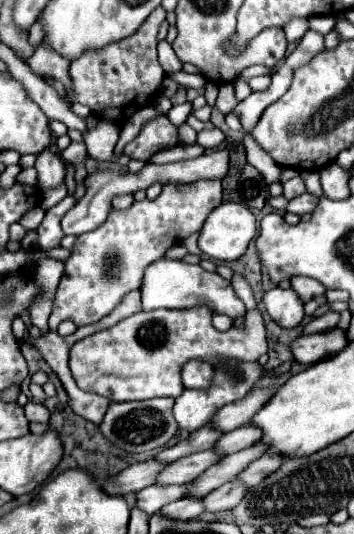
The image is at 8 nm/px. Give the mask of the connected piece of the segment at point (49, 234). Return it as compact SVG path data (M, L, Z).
M68 195L68 197L64 197L60 203L56 203L56 205L46 213L42 225L36 230L40 249L48 250L60 245L60 239L64 237L60 221L62 221L64 213L66 213L68 209L72 209L74 203L76 203L76 199L74 199L72 195Z

